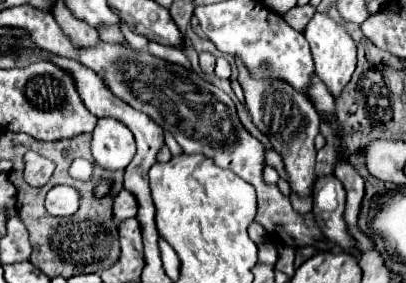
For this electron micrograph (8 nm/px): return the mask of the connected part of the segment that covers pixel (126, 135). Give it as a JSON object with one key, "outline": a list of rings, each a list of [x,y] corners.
{"outline":[[[99,119],[93,131],[91,153],[93,161],[109,171],[125,169],[135,157],[133,133],[115,119]]]}

